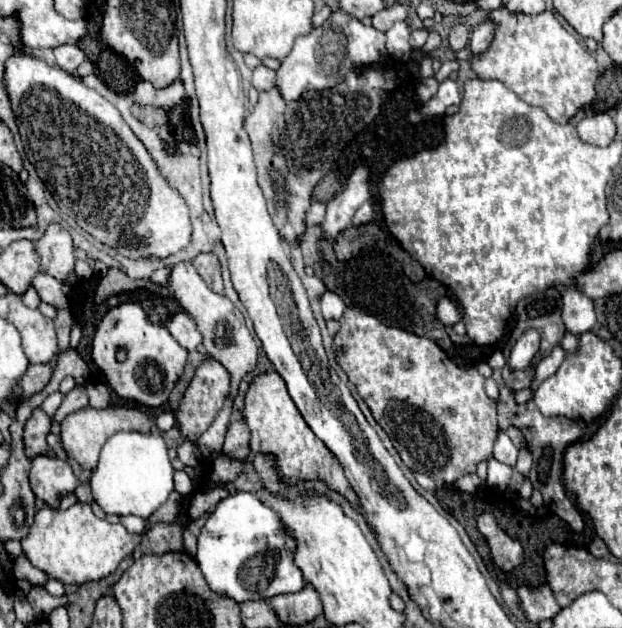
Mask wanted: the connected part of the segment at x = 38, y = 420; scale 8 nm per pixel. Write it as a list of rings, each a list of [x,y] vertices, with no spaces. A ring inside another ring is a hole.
[[[35,408],[31,418],[25,424],[23,442],[25,442],[27,458],[35,458],[35,456],[41,456],[41,454],[45,454],[45,456],[53,454],[53,450],[45,442],[49,428],[51,428],[51,418],[41,408]]]

